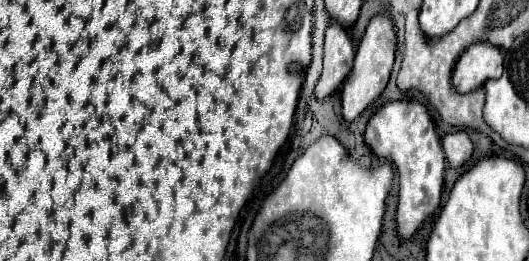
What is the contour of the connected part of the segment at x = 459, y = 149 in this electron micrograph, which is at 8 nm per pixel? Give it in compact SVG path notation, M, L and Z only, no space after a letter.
M463 130L443 136L441 142L443 142L443 152L445 152L451 168L461 168L473 154L473 144L471 144L467 132L463 132Z

